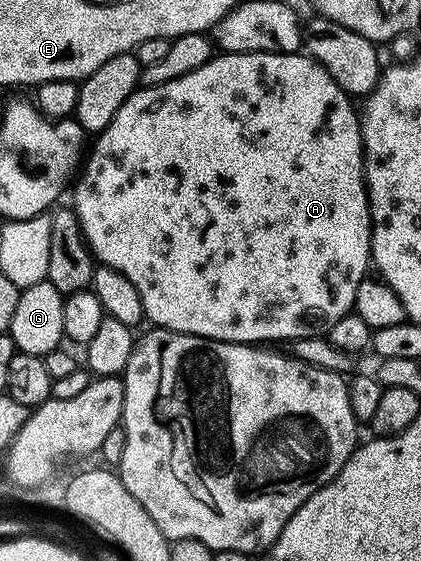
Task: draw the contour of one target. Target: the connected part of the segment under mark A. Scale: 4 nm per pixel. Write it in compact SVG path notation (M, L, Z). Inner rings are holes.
M299 51L299 52L296 52L296 53L222 53L222 54L221 54L221 55L215 55L215 56L213 56L213 57L211 57L211 59L210 59L210 61L209 61L209 62L208 62L208 63L204 63L204 67L196 67L196 71L188 71L188 75L180 75L180 76L179 76L179 77L177 77L177 78L176 78L176 79L172 79L172 80L171 80L171 81L169 81L169 82L168 82L168 83L164 83L164 84L163 84L163 85L157 85L157 86L156 86L156 87L152 87L152 88L151 88L151 89L148 89L148 88L145 88L145 87L142 87L142 88L139 88L139 89L138 89L138 90L137 90L137 91L135 91L135 93L133 93L133 95L132 95L132 96L130 96L130 98L128 98L128 99L127 99L127 100L126 100L126 102L125 102L125 103L124 103L124 107L120 107L120 111L116 111L116 115L115 115L115 116L114 116L114 118L113 118L113 119L112 119L112 123L108 123L108 127L107 127L107 128L106 128L106 130L104 130L104 131L103 131L103 132L102 132L102 133L99 133L99 134L97 134L97 136L95 136L95 137L94 137L94 138L93 138L93 141L92 141L92 144L91 144L91 145L90 145L90 146L89 146L89 149L88 149L88 156L87 156L87 157L86 157L86 158L85 158L85 161L84 161L84 164L83 164L83 165L82 165L82 166L81 166L81 169L80 169L80 172L79 172L79 173L78 173L78 174L77 174L77 177L76 177L76 180L75 180L75 181L74 181L74 182L73 182L73 185L72 185L72 193L73 193L73 189L74 189L74 202L72 202L72 208L73 208L73 210L74 210L74 213L75 213L75 215L76 215L76 216L77 216L77 217L78 217L78 222L79 222L79 223L80 223L80 227L81 227L81 228L82 228L82 233L83 233L83 235L85 235L85 236L86 236L86 244L87 244L87 245L89 245L89 247L90 247L90 252L91 252L91 253L93 253L93 254L94 254L94 260L95 260L95 262L98 262L98 263L101 263L101 264L102 264L102 265L103 265L103 266L105 266L105 268L107 268L107 269L115 269L115 270L116 270L116 271L120 271L120 275L128 275L128 279L132 279L132 287L136 287L136 291L140 291L140 303L144 303L144 311L145 311L145 312L146 312L146 317L147 317L147 318L149 318L149 320L151 320L151 319L152 319L152 320L154 320L154 322L153 322L153 324L154 324L154 325L155 325L155 326L158 326L158 327L161 327L161 328L164 328L164 329L170 329L170 330L171 330L171 331L172 331L172 332L174 332L174 333L191 333L191 334L192 334L192 335L196 335L196 336L197 336L197 337L210 337L210 338L212 338L212 339L213 339L213 340L214 340L214 341L236 341L236 342L239 342L239 343L274 343L274 342L270 342L270 341L283 341L283 343L289 343L289 342L291 342L291 341L293 341L293 340L295 340L295 339L297 339L297 338L299 338L299 337L316 337L316 336L319 336L319 335L322 335L322 334L325 334L325 333L326 333L326 332L327 332L327 331L328 331L328 330L329 330L329 329L330 329L330 328L331 328L331 327L332 327L332 323L336 323L336 319L340 319L340 318L341 318L341 317L343 317L343 315L344 315L344 314L345 314L345 313L349 313L349 312L351 312L351 310L353 310L353 307L354 307L354 300L355 300L355 299L356 299L356 287L360 287L360 283L361 283L361 282L362 282L362 281L365 281L365 280L367 280L367 277L368 277L368 273L366 273L366 268L367 268L367 269L368 269L368 270L369 270L369 269L370 269L370 268L371 268L371 265L372 265L372 258L371 258L371 255L370 255L370 200L369 200L369 199L368 199L368 195L367 195L367 194L366 194L366 160L365 160L365 159L364 159L364 155L363 155L363 154L362 154L362 123L361 123L361 120L360 120L360 113L359 113L359 110L358 110L358 109L357 109L357 108L356 108L356 105L355 105L355 109L354 109L354 105L353 105L353 104L354 104L354 105L355 105L355 102L354 102L354 101L353 101L353 100L352 100L352 98L351 98L351 96L350 96L350 94L349 94L349 93L345 93L345 91L343 91L343 90L342 90L342 89L341 89L341 88L340 88L340 86L339 86L339 85L338 85L338 84L337 84L337 83L336 83L336 79L332 79L332 75L328 75L328 71L324 71L324 67L323 67L323 66L322 66L322 64L320 64L320 63L319 63L319 62L318 62L318 61L316 61L316 60L314 60L314 58L313 58L313 57L311 57L311 56L309 56L309 55L307 55L307 54L306 54L306 53L305 53L305 52L302 52L302 51Z

